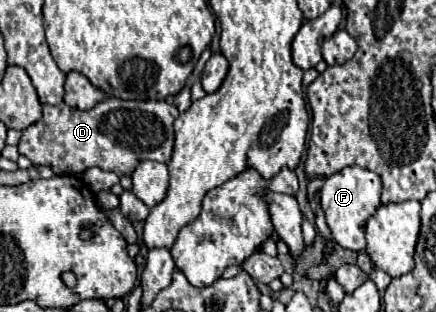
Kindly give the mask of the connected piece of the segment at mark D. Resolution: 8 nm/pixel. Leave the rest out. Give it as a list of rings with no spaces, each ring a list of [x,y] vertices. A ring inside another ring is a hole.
[[[104,98],[92,110],[70,108],[64,102],[44,106],[38,122],[22,130],[18,150],[34,166],[50,166],[56,174],[78,174],[86,168],[98,166],[130,176],[144,160],[170,162],[174,148],[174,120],[178,110],[166,100],[120,100]]]

